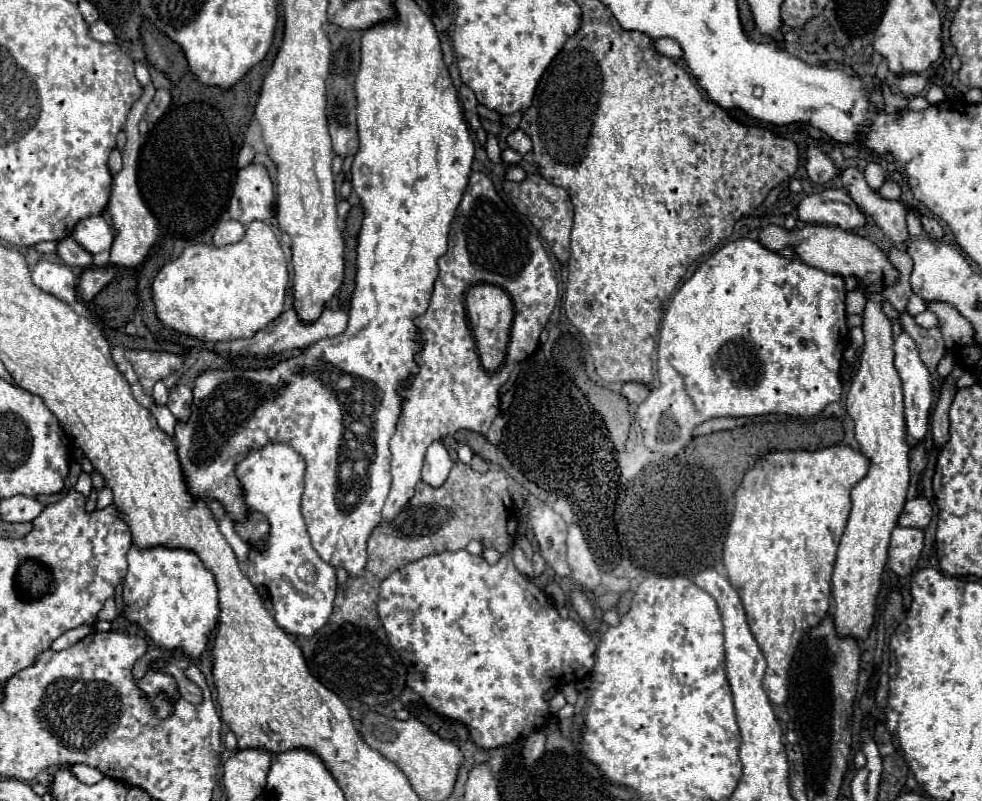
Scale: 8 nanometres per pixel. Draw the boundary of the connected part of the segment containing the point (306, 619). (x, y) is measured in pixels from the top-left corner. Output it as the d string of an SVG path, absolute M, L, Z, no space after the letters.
M267 443L261 449L253 449L247 453L243 461L237 463L235 475L243 489L243 501L247 511L261 513L269 521L269 533L261 541L261 547L249 545L247 555L247 577L253 585L265 585L269 589L269 597L275 611L275 623L289 635L313 637L329 619L335 601L337 577L335 567L325 563L311 545L311 537L307 533L303 515L301 515L301 495L305 489L305 459L287 443Z

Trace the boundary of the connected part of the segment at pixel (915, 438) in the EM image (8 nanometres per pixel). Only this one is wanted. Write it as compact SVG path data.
M901 333L895 339L895 369L901 377L903 383L903 395L905 395L905 423L907 423L907 443L913 447L915 443L923 441L925 431L929 427L929 411L933 405L933 391L931 391L931 379L927 373L927 367L923 365L923 361L919 359L917 353L917 345L915 341L907 335Z

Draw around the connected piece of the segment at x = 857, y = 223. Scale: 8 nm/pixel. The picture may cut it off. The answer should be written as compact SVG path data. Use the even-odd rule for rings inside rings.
M825 189L823 195L807 195L797 207L799 219L805 223L823 223L851 231L865 225L865 217L855 201L841 189Z

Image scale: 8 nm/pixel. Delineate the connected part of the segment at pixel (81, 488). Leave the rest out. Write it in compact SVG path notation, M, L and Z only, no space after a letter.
M85 472L81 473L81 477L79 477L79 481L77 481L77 485L75 485L75 491L77 493L81 493L86 499L90 495L92 486L92 481L90 479L90 475Z

